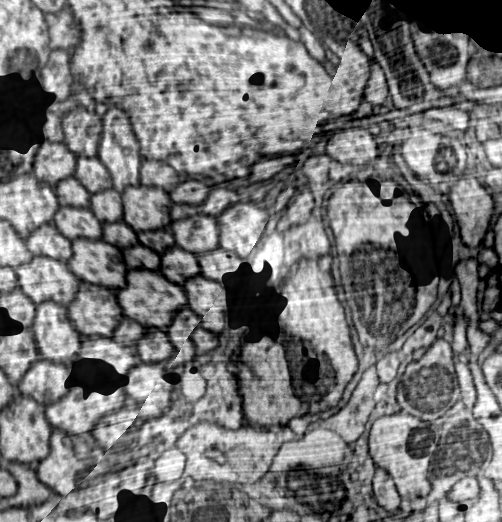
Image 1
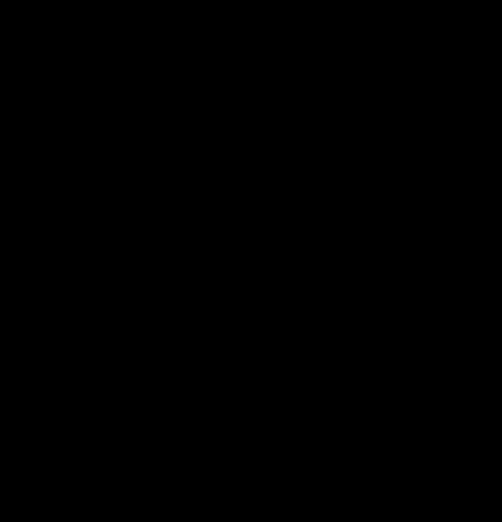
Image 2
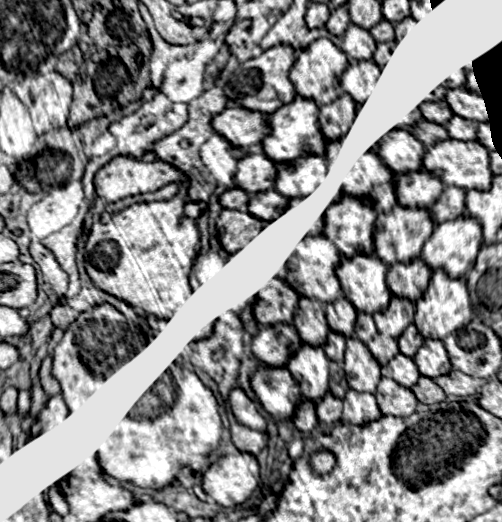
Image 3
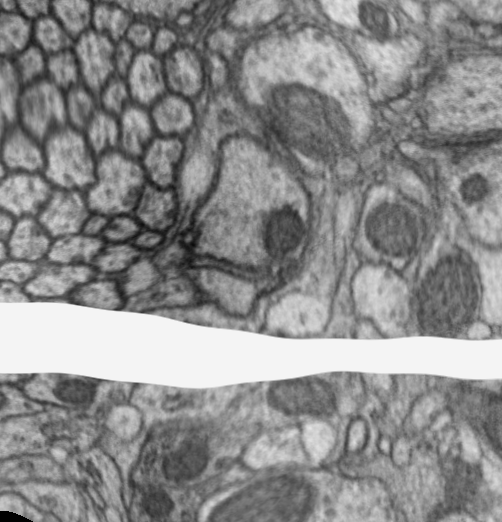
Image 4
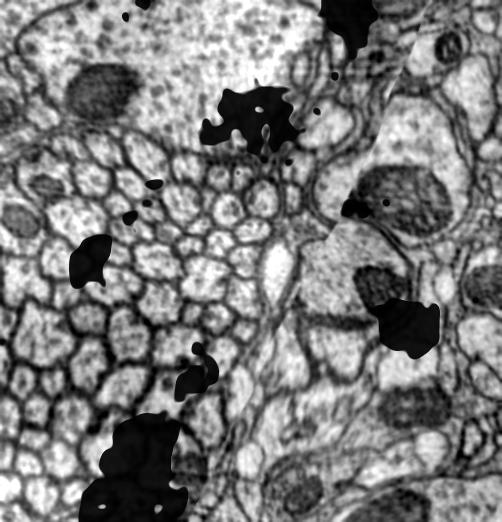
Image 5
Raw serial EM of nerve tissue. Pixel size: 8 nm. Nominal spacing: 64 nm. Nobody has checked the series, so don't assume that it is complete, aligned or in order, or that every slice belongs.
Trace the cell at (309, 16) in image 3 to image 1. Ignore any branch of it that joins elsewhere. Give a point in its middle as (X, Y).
(0, 484)

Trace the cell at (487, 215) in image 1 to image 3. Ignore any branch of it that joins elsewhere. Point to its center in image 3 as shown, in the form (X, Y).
(82, 484)

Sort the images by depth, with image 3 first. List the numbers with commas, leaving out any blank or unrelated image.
3, 4, 5, 1

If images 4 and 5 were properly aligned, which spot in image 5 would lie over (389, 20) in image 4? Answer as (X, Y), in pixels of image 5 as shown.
(461, 41)

